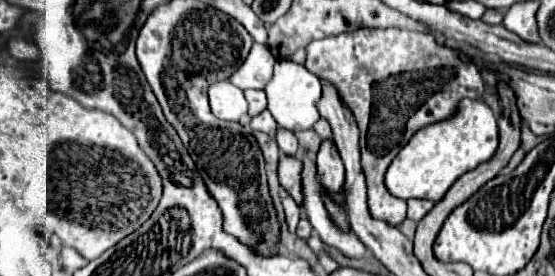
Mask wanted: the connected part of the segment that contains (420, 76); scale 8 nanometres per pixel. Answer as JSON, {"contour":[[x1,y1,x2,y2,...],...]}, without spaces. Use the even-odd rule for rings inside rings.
{"contour":[[394,27,358,29,324,37,312,41,306,51,306,69,330,81,356,117,370,215,400,227,406,219,406,201,392,197,384,187,384,173,390,161,418,129,452,117,462,99,482,97,484,81,480,69,470,65,470,61,462,61,458,51,438,45,432,35]]}

